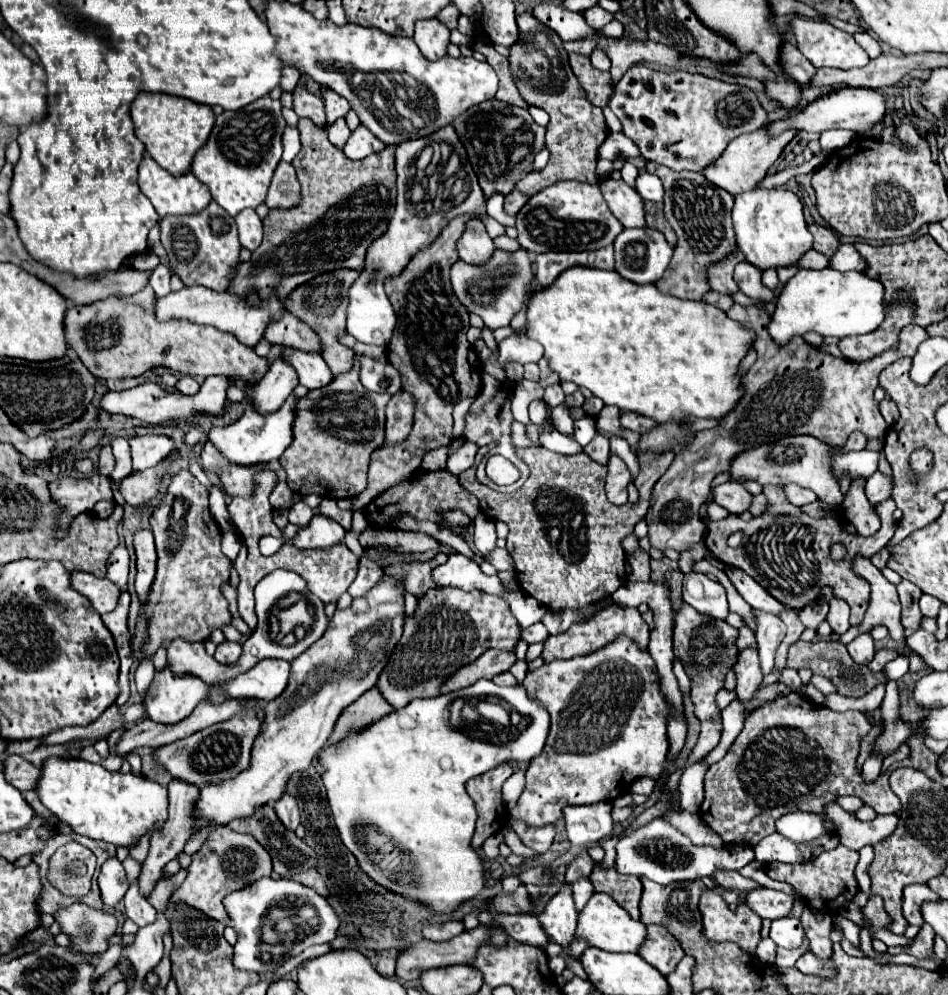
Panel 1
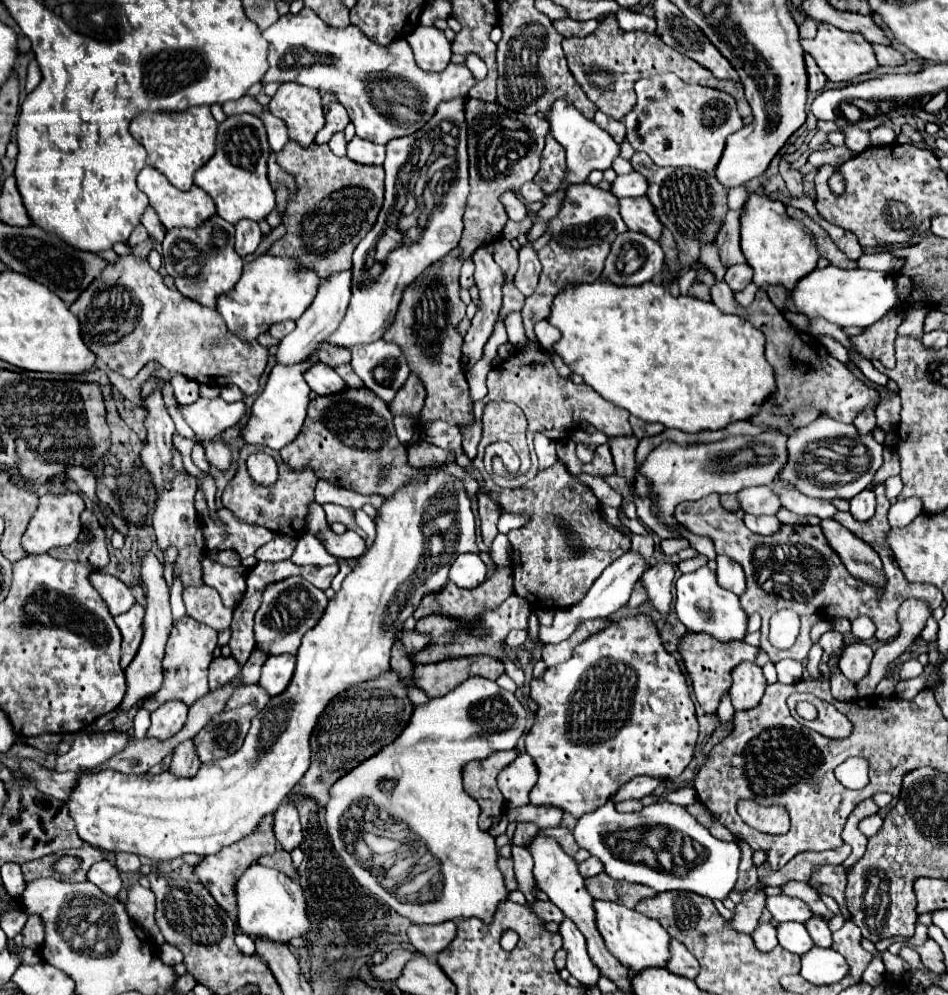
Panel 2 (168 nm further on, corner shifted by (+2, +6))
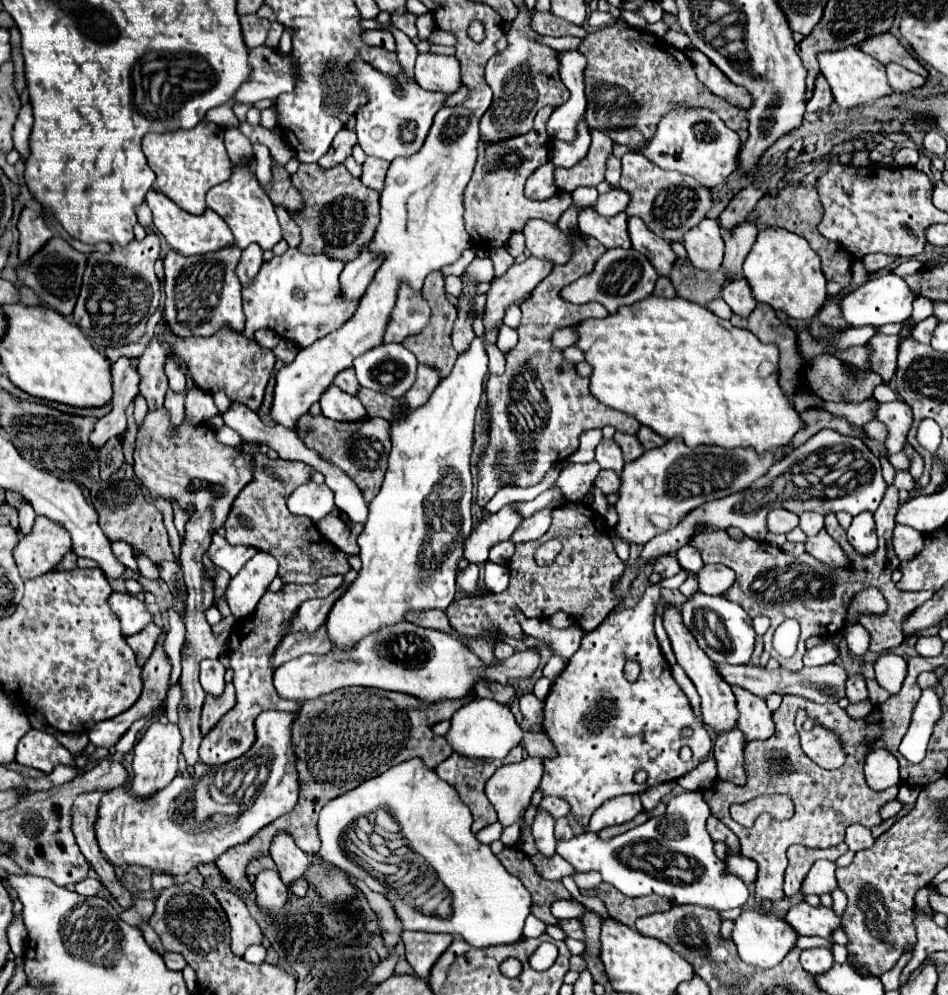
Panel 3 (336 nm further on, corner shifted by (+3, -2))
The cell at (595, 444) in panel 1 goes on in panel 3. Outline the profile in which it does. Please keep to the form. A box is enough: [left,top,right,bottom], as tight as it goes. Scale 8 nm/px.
[594,470,620,494]

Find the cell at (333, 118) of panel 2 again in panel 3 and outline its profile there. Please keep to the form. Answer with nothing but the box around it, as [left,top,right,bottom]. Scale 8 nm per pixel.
[320,128,356,168]

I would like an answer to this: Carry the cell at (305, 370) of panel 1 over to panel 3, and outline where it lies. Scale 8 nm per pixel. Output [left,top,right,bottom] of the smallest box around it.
[320,386,366,422]

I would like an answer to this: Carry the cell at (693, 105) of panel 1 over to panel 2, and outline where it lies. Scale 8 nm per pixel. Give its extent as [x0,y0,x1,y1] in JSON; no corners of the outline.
[623,72,743,172]

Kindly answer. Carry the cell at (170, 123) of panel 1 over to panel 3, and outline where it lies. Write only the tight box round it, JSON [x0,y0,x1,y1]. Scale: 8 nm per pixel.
[142,122,232,214]

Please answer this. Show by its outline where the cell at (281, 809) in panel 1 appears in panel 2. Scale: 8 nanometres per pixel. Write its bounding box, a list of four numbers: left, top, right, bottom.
[273,800,303,852]

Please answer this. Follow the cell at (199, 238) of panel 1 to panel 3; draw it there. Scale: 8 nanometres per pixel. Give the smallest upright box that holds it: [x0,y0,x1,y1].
[164,246,246,338]

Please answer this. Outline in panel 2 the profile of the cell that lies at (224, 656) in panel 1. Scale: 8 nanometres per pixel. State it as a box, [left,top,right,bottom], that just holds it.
[209,656,239,690]

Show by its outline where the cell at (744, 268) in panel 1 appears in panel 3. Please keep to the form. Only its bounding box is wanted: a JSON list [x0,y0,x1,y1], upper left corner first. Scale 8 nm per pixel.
[722,278,756,316]

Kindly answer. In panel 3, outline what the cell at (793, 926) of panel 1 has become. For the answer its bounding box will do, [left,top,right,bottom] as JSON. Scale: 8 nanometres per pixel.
[802,948,834,976]

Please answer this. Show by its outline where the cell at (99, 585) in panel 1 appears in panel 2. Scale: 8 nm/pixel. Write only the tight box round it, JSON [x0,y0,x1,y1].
[89,572,135,616]

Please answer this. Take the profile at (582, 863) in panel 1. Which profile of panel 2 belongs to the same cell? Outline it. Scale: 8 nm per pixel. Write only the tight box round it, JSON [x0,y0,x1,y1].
[537,826,579,858]

